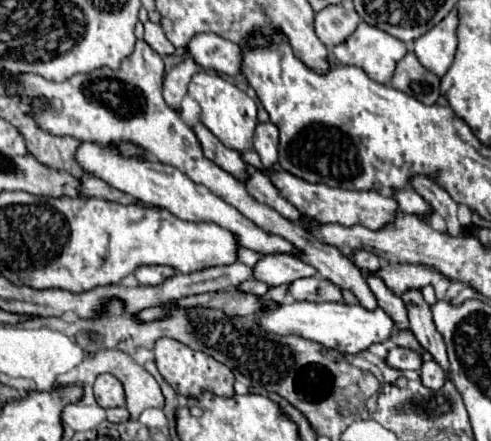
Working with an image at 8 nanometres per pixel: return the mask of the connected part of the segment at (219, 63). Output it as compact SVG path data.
M212 32L196 34L188 42L188 50L192 58L204 68L214 68L216 72L224 72L230 76L242 72L242 48Z

